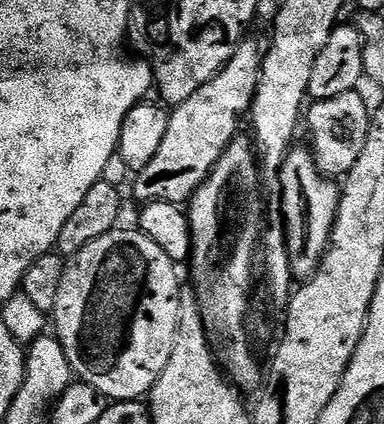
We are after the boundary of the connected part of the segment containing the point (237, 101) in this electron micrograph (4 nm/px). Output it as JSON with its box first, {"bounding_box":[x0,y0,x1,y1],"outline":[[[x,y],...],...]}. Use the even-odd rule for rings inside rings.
{"bounding_box":[132,37,266,205],"outline":[[[251,37],[245,38],[237,47],[234,57],[226,61],[223,69],[216,74],[198,93],[190,93],[186,101],[171,108],[166,137],[158,145],[158,153],[146,169],[135,172],[132,195],[140,205],[150,202],[170,202],[184,205],[198,190],[202,181],[214,169],[222,153],[237,138],[240,118],[252,110],[252,99],[260,85],[260,70],[266,58],[262,43]]]}

